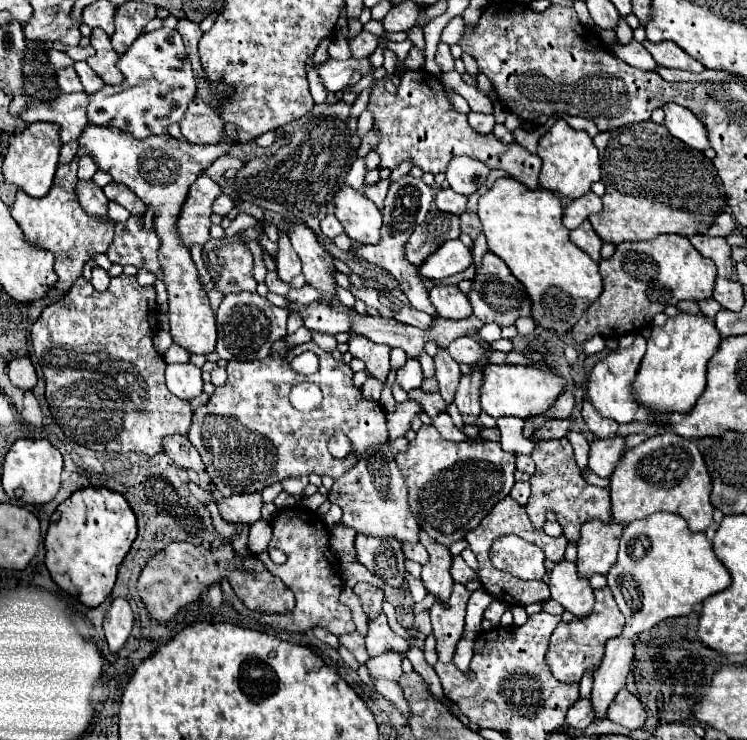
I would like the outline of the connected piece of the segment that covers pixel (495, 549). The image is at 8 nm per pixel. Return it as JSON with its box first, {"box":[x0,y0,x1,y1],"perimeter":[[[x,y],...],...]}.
{"box":[491,536,545,580],"perimeter":[[[503,536],[491,546],[491,562],[495,568],[509,572],[521,580],[545,578],[543,550],[519,536]]]}

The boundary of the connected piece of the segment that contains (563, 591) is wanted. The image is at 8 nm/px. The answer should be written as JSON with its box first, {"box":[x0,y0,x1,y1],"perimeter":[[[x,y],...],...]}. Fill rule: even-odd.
{"box":[549,560,593,618],"perimeter":[[[561,560],[553,566],[549,576],[551,598],[569,610],[575,618],[585,618],[593,608],[593,588],[589,580],[577,574],[575,562]]]}

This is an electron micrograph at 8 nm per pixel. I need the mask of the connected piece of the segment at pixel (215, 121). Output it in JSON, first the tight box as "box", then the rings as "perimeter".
{"box":[179,98,223,144],"perimeter":[[[199,98],[191,100],[179,126],[183,138],[193,144],[217,144],[223,140],[223,122],[219,120],[213,106]]]}

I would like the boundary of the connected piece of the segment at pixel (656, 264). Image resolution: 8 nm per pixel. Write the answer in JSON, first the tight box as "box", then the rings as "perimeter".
{"box":[571,234,715,342],"perimeter":[[[663,234],[653,240],[643,242],[621,242],[611,258],[599,262],[603,276],[603,294],[591,304],[585,316],[571,330],[575,342],[585,342],[593,336],[603,336],[605,340],[619,340],[619,336],[629,332],[639,332],[651,324],[651,318],[667,304],[677,304],[679,300],[703,300],[711,298],[711,288],[715,284],[715,264],[701,256],[685,236]]]}

